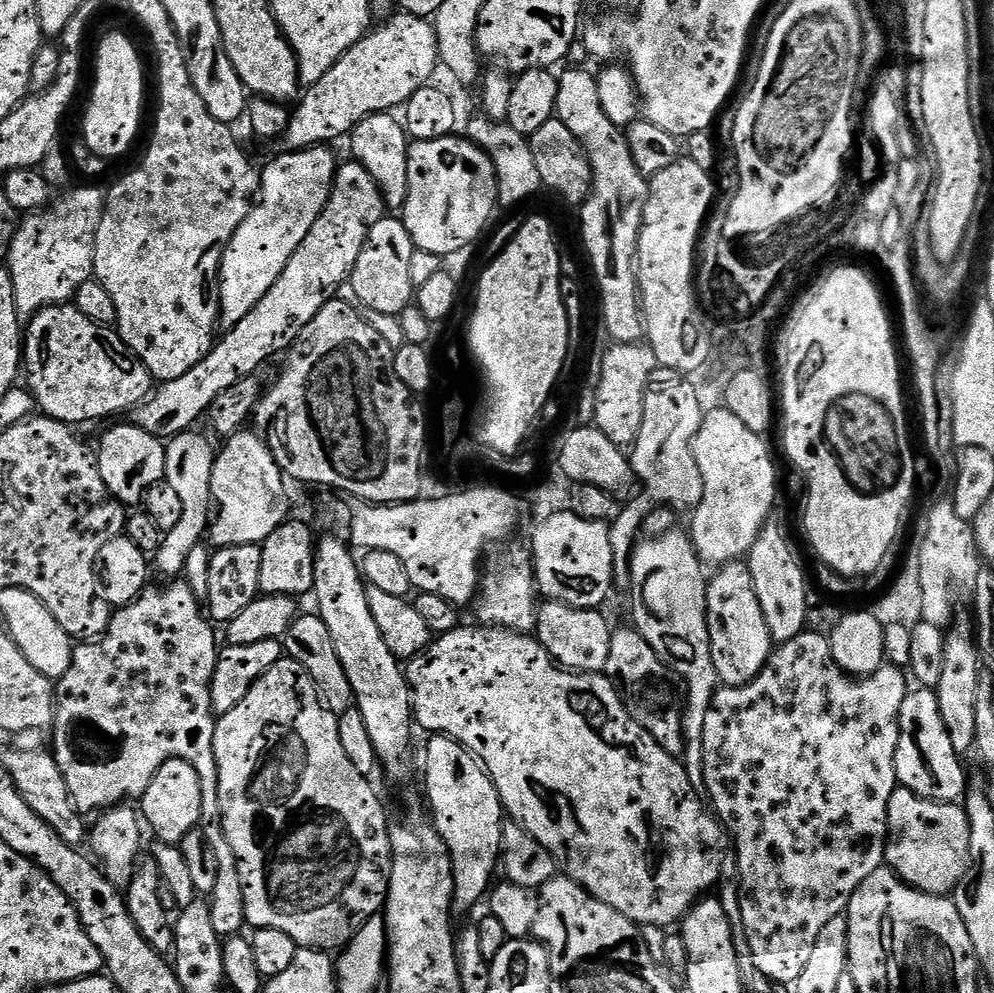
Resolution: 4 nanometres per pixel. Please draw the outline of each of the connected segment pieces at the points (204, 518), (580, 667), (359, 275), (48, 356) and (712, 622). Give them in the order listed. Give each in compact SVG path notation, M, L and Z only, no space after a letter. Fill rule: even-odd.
M189 430L173 436L167 441L164 453L166 454L166 470L164 479L182 498L182 518L174 530L170 530L163 537L160 549L154 556L154 568L162 575L171 577L173 575L171 564L182 570L186 566L186 558L190 558L190 550L205 539L210 528L209 501L212 498L212 464L216 461L216 452L212 444L200 433L200 430ZM204 503L206 505L204 505Z
M544 602L539 605L536 614L535 637L549 656L559 667L574 672L603 673L606 658L610 658L610 638L614 631L613 625L608 625L609 617L603 611L594 608L575 608L555 602Z
M388 214L372 227L350 277L355 293L364 306L378 314L399 317L400 312L413 303L414 289L410 282L413 251L414 245L403 219Z
M71 303L51 304L27 321L22 336L22 368L28 372L26 387L36 399L37 409L45 416L53 416L63 424L79 426L91 420L104 420L107 416L120 418L143 404L154 388L152 375L143 362L126 345L120 333L111 327L90 322L86 314L79 312Z
M733 562L717 567L716 577L708 585L708 628L710 654L721 685L737 688L749 684L772 657L774 641L762 618L758 594L754 594L754 578L750 578L747 563Z

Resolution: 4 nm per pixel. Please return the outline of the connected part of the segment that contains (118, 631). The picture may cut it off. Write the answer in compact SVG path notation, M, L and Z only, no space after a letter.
M176 579L168 582L173 584L165 588L145 588L137 600L113 611L112 620L103 636L77 643L73 647L70 668L54 684L56 711L50 729L50 748L58 762L58 770L62 770L62 778L66 778L66 790L70 790L70 798L81 814L99 814L123 805L125 801L139 801L146 787L144 752L168 752L164 753L167 759L185 760L194 766L202 786L199 827L203 828L206 842L210 842L210 850L214 850L214 858L218 862L218 879L210 897L210 918L214 921L216 933L221 938L227 938L241 935L245 931L246 910L236 855L234 850L230 850L230 842L226 842L220 821L216 777L218 762L214 758L217 717L212 710L212 679L218 655L217 629L210 623L202 607L201 597L195 596L190 590L188 581Z

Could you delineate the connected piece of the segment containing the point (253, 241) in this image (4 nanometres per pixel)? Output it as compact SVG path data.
M317 146L314 148L302 148L299 150L288 150L285 156L276 156L260 172L260 191L258 199L253 203L250 214L242 226L230 238L230 242L224 251L224 257L220 263L220 322L219 327L227 330L238 326L258 302L278 282L282 270L286 270L286 262L294 258L294 250L302 246L306 234L310 234L310 226L318 222L322 210L328 201L328 195L332 189L332 180L336 177L338 159L332 153L333 149L328 146Z

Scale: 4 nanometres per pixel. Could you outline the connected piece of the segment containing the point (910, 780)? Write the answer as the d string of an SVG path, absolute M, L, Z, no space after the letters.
M923 686L909 691L902 702L900 737L896 751L896 779L899 787L909 788L924 800L941 800L943 804L959 801L966 787L966 771L961 757L950 746L950 734L942 726L942 710L938 710L935 691Z

